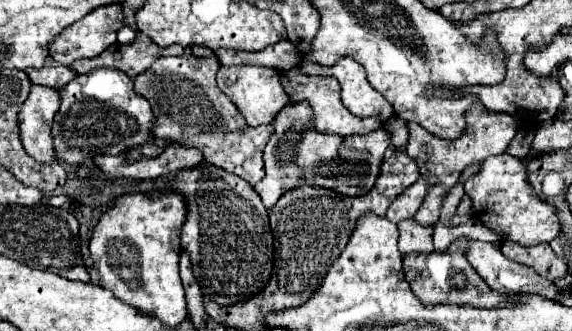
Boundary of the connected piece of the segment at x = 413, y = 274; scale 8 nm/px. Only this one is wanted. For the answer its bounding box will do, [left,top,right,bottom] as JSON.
[404,239,518,309]

